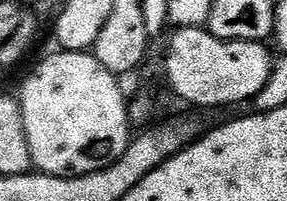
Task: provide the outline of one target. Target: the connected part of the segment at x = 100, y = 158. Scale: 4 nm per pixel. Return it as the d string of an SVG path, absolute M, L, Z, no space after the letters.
M56 51L24 81L24 90L18 93L22 119L26 123L26 139L30 143L33 166L39 172L55 177L90 175L110 167L126 151L130 140L130 105L124 102L117 74L106 71L91 52L69 53Z

